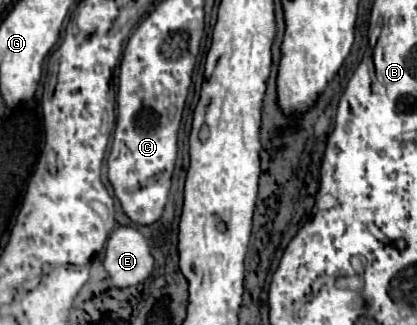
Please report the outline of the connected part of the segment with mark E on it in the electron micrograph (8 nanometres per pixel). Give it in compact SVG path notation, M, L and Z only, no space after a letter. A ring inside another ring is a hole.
M133 227L115 229L107 241L103 267L113 287L123 289L143 283L153 269L153 257L145 237Z

